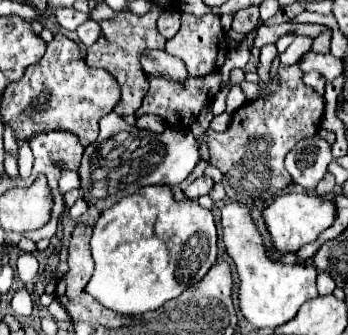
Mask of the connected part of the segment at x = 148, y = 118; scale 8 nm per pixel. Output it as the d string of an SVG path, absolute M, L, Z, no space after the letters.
M148 114L142 116L142 118L138 118L136 126L138 126L138 128L146 128L146 130L152 130L152 132L158 132L158 134L160 134L160 132L164 132L166 122L158 116Z

